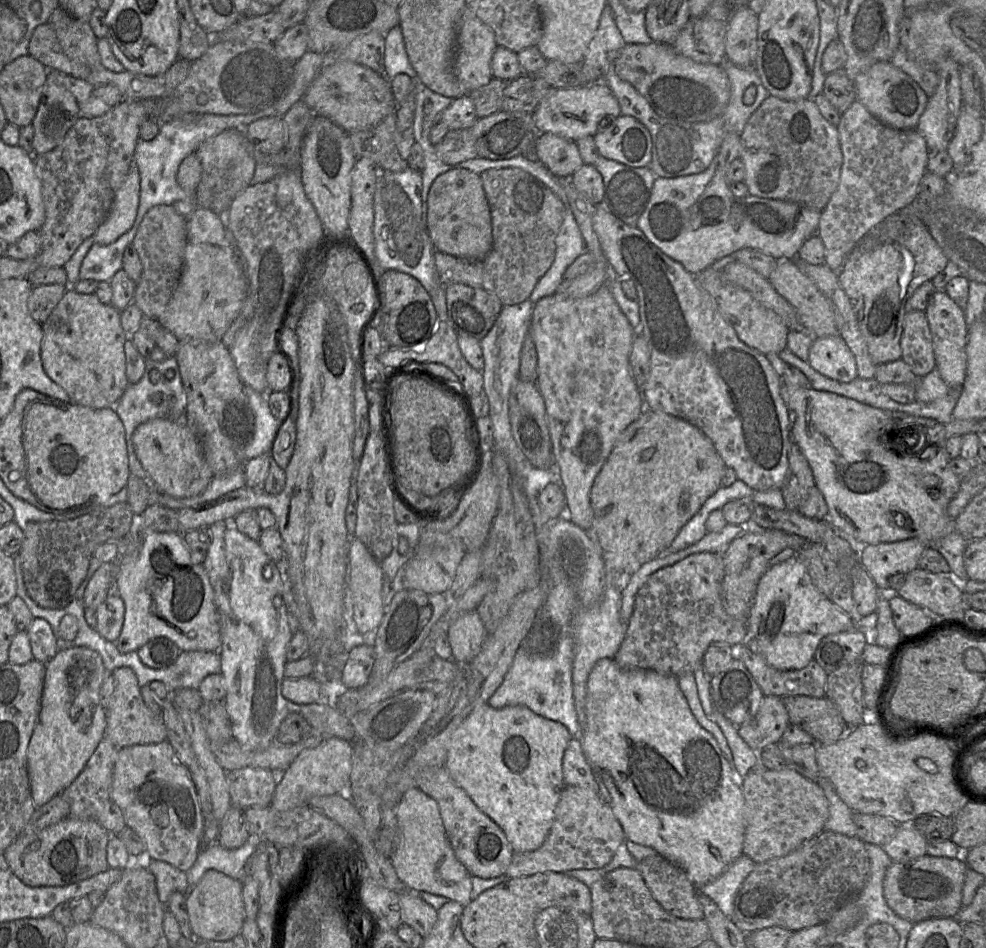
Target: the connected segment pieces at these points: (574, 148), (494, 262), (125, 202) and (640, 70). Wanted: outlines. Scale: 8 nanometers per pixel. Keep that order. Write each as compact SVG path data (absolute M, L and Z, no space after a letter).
M539 133L535 141L537 160L554 176L571 177L584 165L577 143L552 133Z
M488 169L482 172L480 177L491 213L493 238L491 251L483 260L475 262L436 251L435 266L445 286L462 283L494 293L503 306L519 304L529 300L534 287L553 263L556 237L563 221L564 205L545 184L522 169Z
M134 159L128 175L116 192L112 208L93 234L94 243L108 245L115 242L134 224L140 196L140 175Z
M626 44L619 52L614 69L650 104L657 115L683 123L708 122L721 116L730 99L730 81L721 65L696 62L679 54L671 45Z

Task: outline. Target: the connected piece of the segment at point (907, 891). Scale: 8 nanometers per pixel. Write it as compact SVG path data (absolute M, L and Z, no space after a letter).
M924 855L905 862L892 862L884 877L887 905L901 918L918 923L927 919L955 918L962 908L967 864L957 858Z

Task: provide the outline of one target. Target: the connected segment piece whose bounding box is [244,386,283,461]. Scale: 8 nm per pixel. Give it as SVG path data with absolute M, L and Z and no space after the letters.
M245 386L244 392L255 416L253 438L245 449L245 459L247 461L263 454L270 454L283 421L279 421L272 415L266 394L256 392L250 386Z

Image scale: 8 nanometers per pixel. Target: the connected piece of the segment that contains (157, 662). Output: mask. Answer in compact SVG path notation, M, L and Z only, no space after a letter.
M165 637L154 638L137 650L141 662L153 669L169 667L180 653L177 645Z

